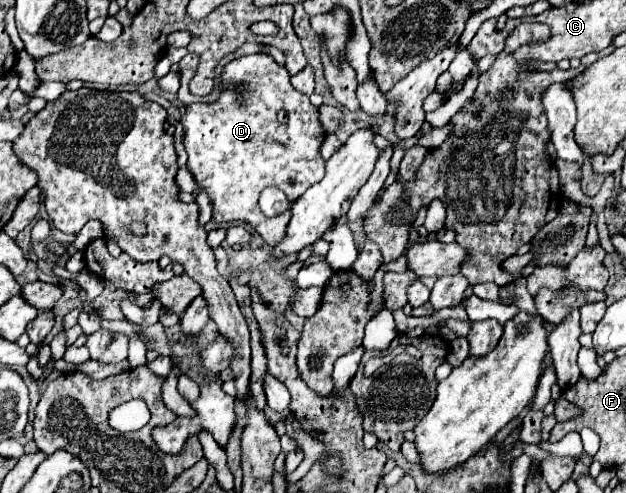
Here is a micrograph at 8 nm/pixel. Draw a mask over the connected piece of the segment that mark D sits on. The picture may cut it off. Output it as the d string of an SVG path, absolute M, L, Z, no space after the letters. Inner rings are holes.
M245 55L231 61L223 69L223 81L227 81L227 89L221 93L221 99L215 103L191 103L187 105L187 113L181 117L185 125L185 149L189 155L187 167L199 181L199 185L209 193L213 201L217 223L227 221L245 221L249 223L265 243L277 245L281 237L285 237L285 225L289 223L289 211L279 213L277 217L265 217L259 209L257 197L267 185L275 185L283 189L289 201L297 201L311 185L321 181L325 173L325 161L321 159L319 147L325 139L323 125L319 121L317 107L311 105L307 95L301 95L291 85L291 75L285 67L277 65L271 55ZM285 109L289 113L287 123L277 121L277 111Z

